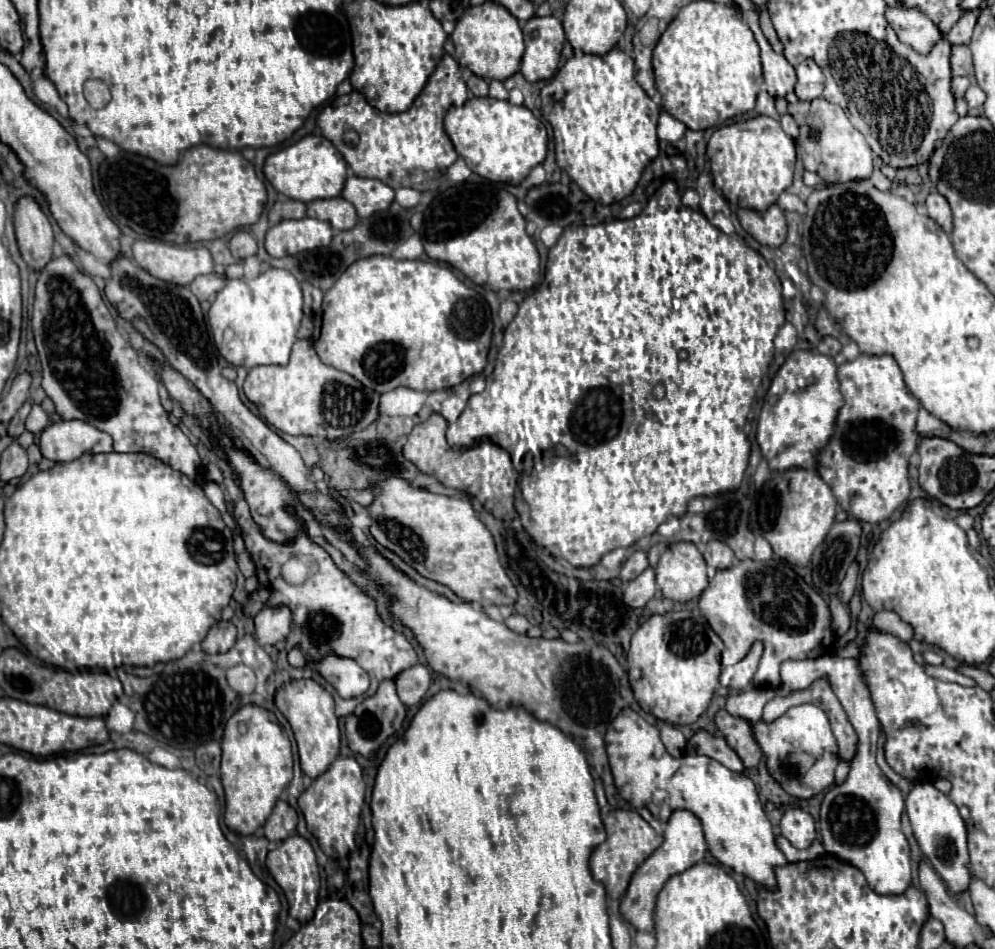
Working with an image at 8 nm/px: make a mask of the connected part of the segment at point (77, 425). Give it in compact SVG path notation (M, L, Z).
M58 421L42 431L40 451L50 461L68 463L86 453L110 453L112 437L84 421Z

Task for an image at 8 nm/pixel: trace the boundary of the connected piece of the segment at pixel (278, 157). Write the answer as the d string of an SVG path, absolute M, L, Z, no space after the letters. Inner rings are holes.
M306 135L298 143L272 153L264 163L264 175L272 183L272 187L290 199L298 199L304 203L338 197L344 189L346 169L348 165L344 163L340 151L336 151L336 147L320 135Z

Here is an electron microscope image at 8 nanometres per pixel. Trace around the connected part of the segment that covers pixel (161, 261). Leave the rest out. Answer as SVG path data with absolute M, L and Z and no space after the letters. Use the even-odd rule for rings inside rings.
M136 241L132 245L132 257L152 277L176 285L190 285L194 277L208 275L214 269L212 255L206 247Z

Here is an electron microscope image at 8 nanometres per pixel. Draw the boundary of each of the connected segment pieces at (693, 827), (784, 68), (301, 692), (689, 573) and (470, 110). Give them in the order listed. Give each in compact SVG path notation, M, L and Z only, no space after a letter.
M686 809L674 811L666 823L664 843L632 875L630 887L620 903L620 913L624 915L624 919L628 919L638 931L652 931L654 905L656 905L656 897L658 897L662 885L672 875L682 873L682 871L690 869L692 865L700 863L704 859L704 853L706 853L706 841L704 841L700 819L692 811L686 811Z
M762 33L756 35L756 41L762 51L762 67L764 67L764 81L768 85L768 93L772 97L776 95L786 97L790 91L794 91L794 85L796 85L794 67L786 61L782 53L772 51L770 43Z
M312 679L290 681L278 689L276 707L288 719L294 731L302 773L308 775L310 779L316 779L332 765L332 759L336 759L340 753L340 727L338 727L338 717L334 713L332 695Z
M672 543L656 565L656 585L664 597L686 603L708 587L706 561L694 543Z
M474 97L468 99L462 107L448 109L444 129L452 139L458 155L466 161L466 165L480 177L496 183L518 185L536 165L546 159L546 127L524 105L516 107L508 101L492 97Z

